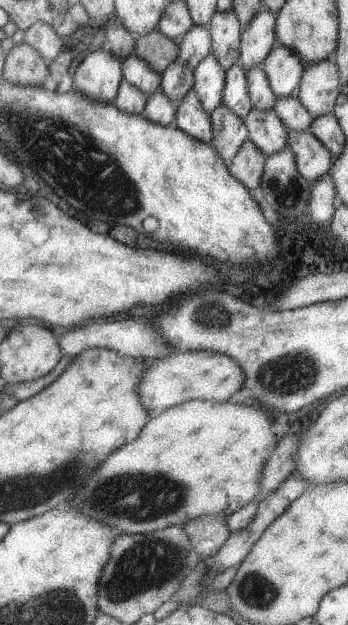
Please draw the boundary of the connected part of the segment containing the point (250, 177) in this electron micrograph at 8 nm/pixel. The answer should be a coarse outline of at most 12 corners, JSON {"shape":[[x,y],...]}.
{"shape":[[251,140],[226,168],[247,189],[260,185],[264,153]]}

